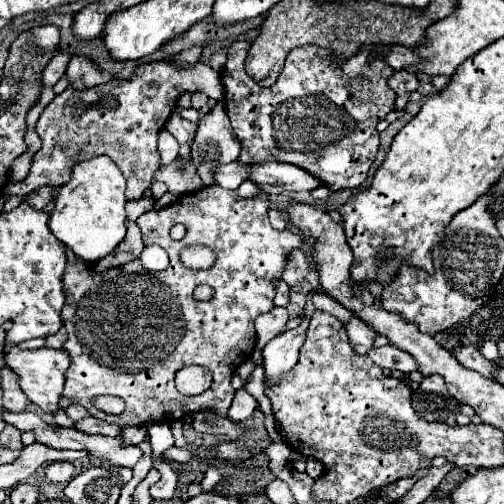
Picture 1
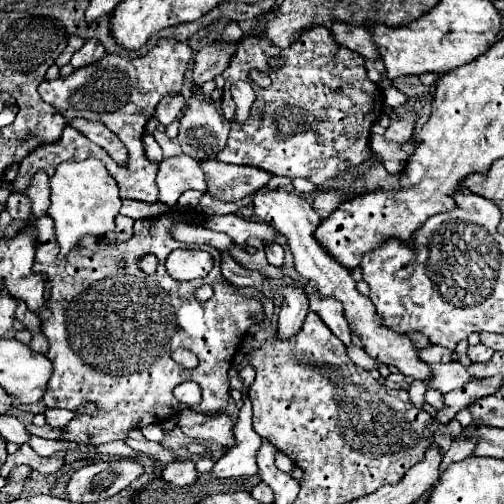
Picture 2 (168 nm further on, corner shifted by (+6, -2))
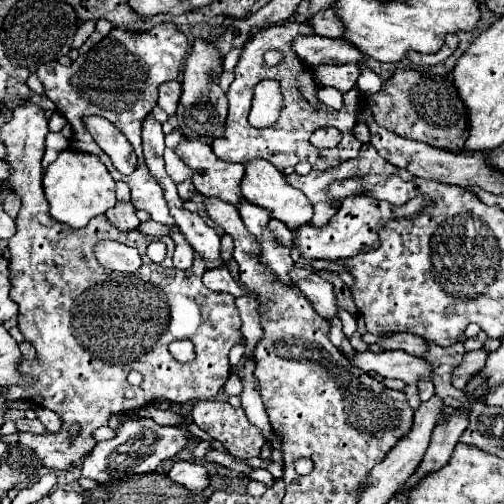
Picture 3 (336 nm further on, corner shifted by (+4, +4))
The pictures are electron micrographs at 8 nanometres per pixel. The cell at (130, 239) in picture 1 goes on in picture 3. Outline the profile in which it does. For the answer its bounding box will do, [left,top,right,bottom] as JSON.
[106,203,140,231]

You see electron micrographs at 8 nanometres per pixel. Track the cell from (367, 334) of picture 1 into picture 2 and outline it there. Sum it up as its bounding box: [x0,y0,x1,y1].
[310,291,350,343]

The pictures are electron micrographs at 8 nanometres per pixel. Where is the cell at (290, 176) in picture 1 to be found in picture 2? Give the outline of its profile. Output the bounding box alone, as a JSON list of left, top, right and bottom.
[200,159,272,203]

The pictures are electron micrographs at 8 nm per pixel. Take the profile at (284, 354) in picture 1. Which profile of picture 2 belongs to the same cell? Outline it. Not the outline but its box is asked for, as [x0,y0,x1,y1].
[278,285,308,339]

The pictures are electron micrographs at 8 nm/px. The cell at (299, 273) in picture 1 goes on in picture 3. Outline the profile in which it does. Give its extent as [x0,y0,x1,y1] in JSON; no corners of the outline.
[268,219,294,247]

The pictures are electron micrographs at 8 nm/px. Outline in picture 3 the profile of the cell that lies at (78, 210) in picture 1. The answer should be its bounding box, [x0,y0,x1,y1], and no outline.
[44,149,116,227]

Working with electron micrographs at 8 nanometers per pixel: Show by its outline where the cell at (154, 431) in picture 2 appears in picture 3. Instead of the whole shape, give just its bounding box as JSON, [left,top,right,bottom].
[82,419,188,483]

